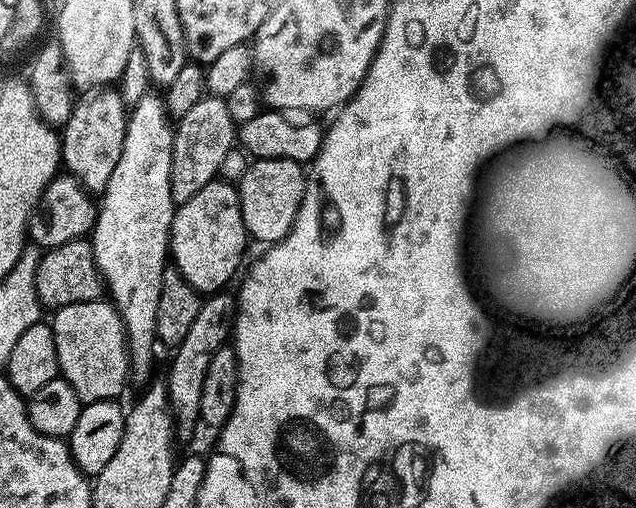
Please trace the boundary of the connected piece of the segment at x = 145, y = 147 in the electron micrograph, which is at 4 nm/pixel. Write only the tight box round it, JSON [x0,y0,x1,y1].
[90,94,178,381]

